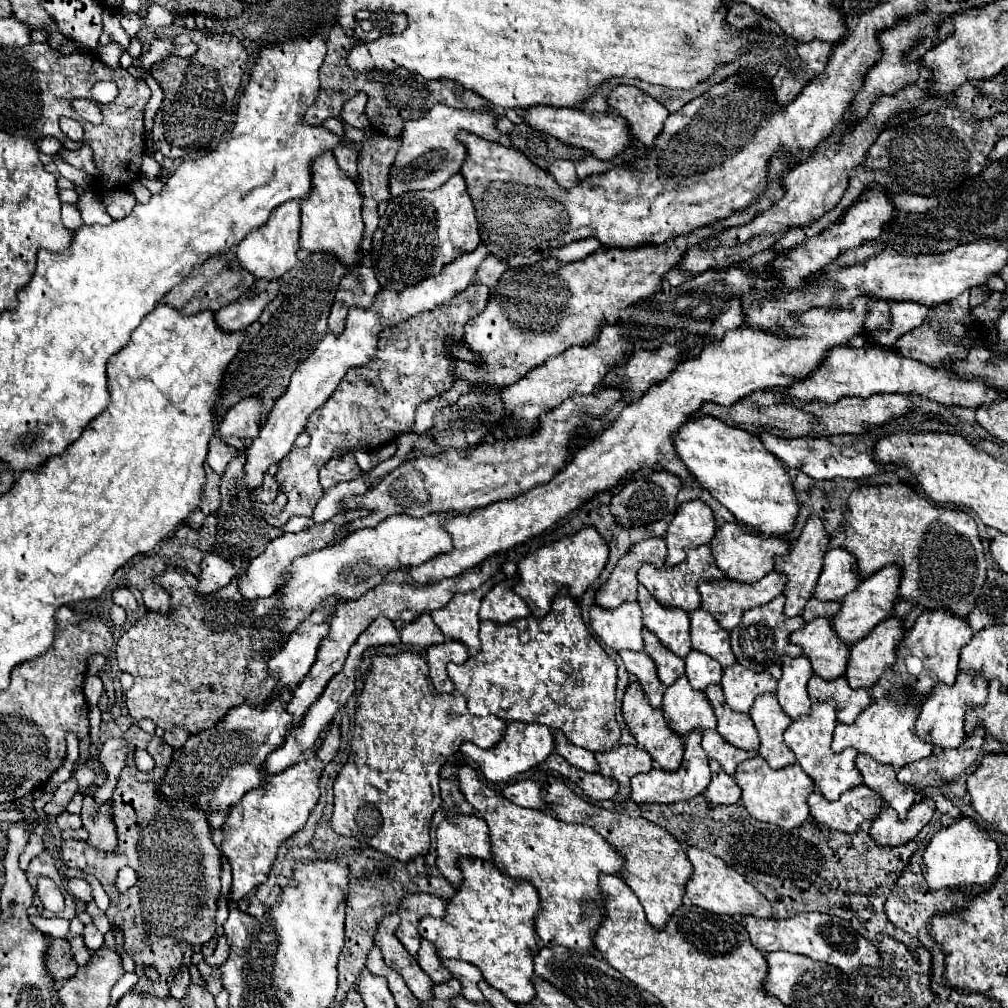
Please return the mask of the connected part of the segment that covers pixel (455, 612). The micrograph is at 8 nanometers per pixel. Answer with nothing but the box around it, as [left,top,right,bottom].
[430,571,506,653]

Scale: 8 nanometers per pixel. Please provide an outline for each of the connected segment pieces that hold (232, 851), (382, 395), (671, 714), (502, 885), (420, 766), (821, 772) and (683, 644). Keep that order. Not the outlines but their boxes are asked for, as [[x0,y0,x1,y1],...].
[[220,725,340,901],[264,285,490,527],[662,675,716,737],[418,857,538,1003],[332,651,506,861],[784,701,862,801],[638,585,690,655]]

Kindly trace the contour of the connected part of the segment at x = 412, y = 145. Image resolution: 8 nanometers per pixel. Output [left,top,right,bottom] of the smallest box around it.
[390,105,498,197]

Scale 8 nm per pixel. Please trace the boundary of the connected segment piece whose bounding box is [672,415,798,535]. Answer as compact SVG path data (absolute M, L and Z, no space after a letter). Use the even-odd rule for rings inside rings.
M706 415L686 421L672 435L672 443L690 475L740 523L764 535L786 535L788 529L794 527L798 515L794 487L782 463L766 451L758 437Z

